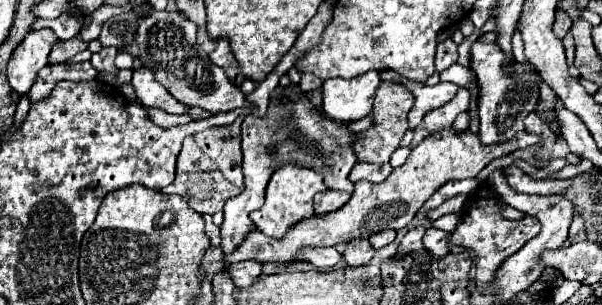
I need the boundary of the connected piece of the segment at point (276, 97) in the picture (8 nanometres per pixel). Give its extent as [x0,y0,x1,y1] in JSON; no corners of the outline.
[221,86,355,254]

